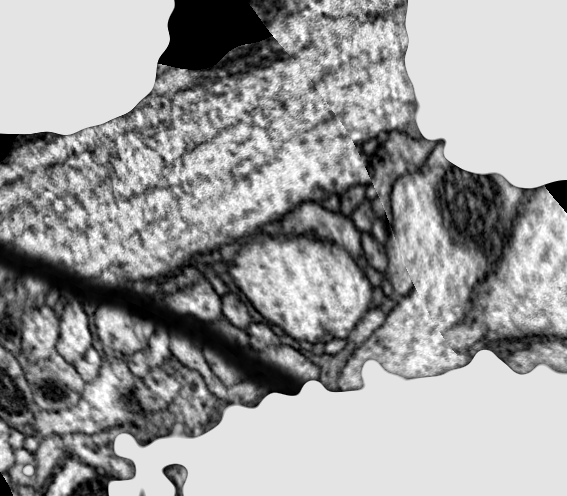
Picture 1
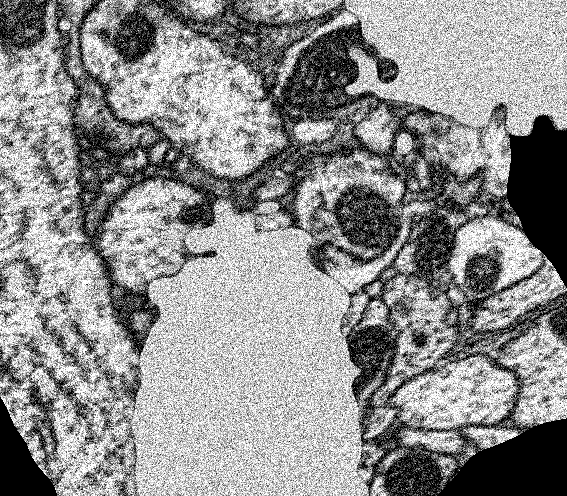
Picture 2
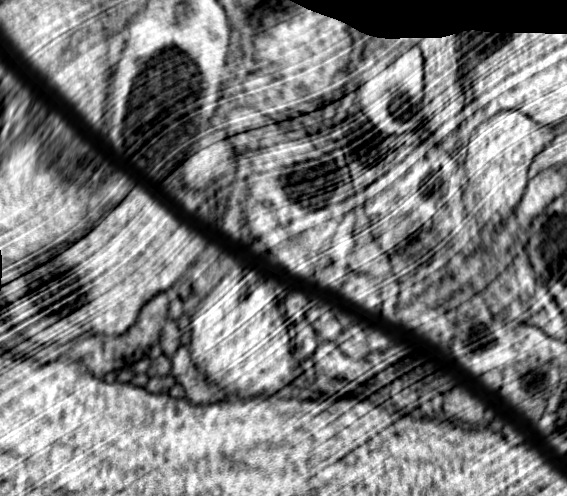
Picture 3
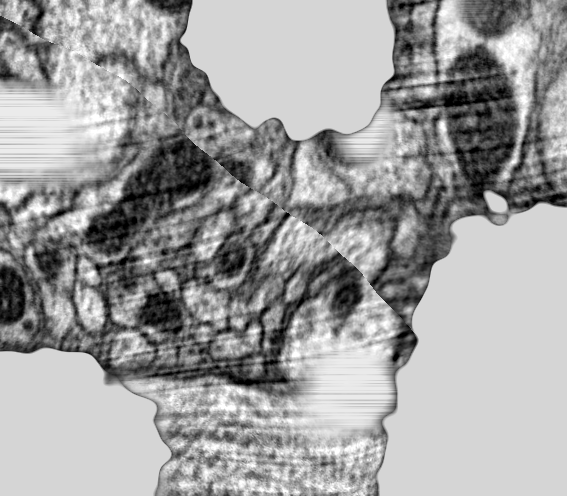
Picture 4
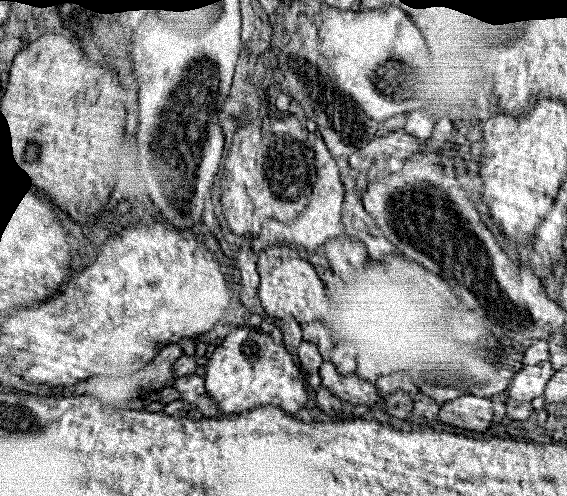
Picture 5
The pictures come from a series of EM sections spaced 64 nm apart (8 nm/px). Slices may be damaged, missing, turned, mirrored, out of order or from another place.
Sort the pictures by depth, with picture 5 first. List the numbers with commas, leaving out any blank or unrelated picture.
5, 4, 2, 3, 1

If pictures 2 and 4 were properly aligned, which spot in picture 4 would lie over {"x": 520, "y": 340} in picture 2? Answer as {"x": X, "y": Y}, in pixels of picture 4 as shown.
{"x": 163, "y": 41}

